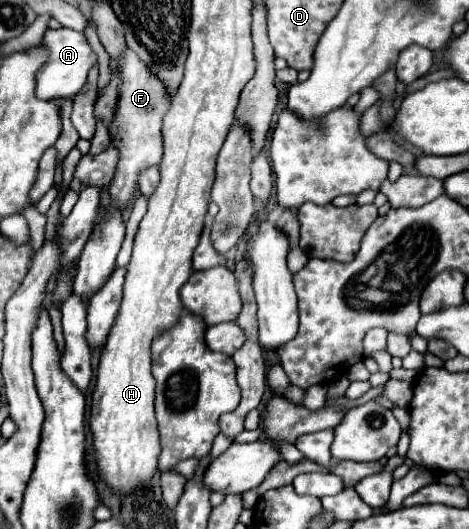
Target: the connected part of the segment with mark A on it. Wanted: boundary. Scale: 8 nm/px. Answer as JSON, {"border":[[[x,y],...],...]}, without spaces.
{"border":[[[66,27],[46,29],[42,37],[42,47],[48,49],[48,59],[36,73],[36,97],[42,97],[46,101],[74,97],[84,87],[92,63],[96,63],[96,53],[90,49],[84,33]]]}

